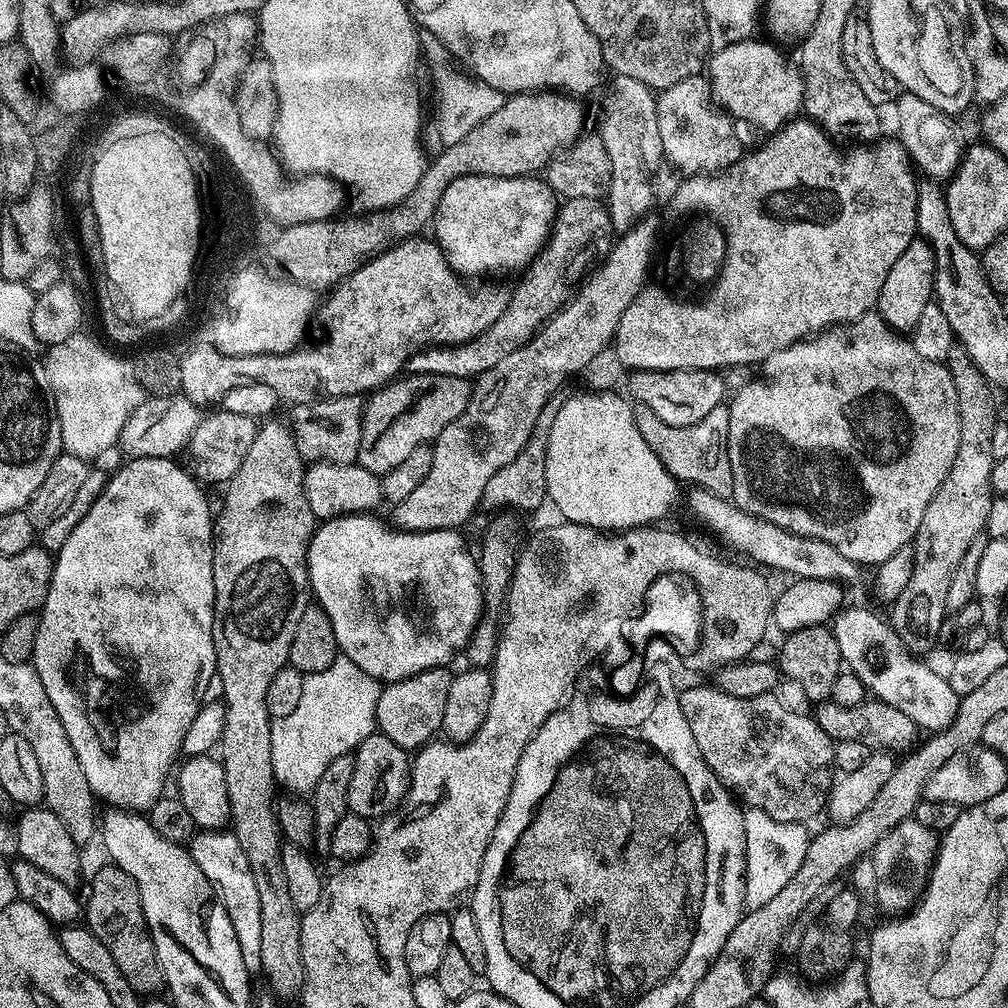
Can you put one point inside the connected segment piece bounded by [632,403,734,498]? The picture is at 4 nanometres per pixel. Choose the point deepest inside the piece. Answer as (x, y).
(698, 455)

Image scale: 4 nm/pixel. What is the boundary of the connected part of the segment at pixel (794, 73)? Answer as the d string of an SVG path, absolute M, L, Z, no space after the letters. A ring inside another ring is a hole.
M760 39L743 40L713 51L706 64L706 75L712 81L712 92L717 101L729 116L768 132L764 134L775 134L801 115L804 75L793 61L791 64L775 48L775 43L767 44Z

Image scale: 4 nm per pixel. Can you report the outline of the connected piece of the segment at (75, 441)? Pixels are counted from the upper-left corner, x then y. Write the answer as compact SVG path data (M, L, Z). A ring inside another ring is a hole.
M77 334L66 338L66 342L51 345L47 349L48 357L42 363L46 370L48 385L52 391L52 401L56 404L56 413L60 423L60 433L64 443L63 451L69 456L95 461L95 456L108 452L119 445L120 435L134 410L142 403L142 389L136 383L135 371L124 360L119 360L112 352L107 352L96 340Z

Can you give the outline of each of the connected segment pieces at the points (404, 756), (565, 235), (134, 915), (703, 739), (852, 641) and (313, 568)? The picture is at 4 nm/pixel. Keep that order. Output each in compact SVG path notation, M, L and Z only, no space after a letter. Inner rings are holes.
M379 730L373 732L356 747L354 753L354 774L350 777L348 810L369 818L387 816L395 808L400 807L408 792L409 779L409 753L390 742L390 738L386 738Z
M570 198L569 200L564 200L559 205L556 219L552 221L552 230L548 234L548 239L544 241L544 247L532 259L532 263L527 265L526 271L523 273L523 275L525 274L524 280L514 284L510 306L506 306L506 310L502 310L502 318L498 318L498 322L494 322L494 326L490 326L490 330L478 334L472 340L467 340L461 344L433 346L425 348L424 351L418 354L414 354L408 359L407 371L413 376L434 374L435 376L449 376L450 378L462 378L463 380L472 380L475 377L486 374L486 370L490 370L490 366L498 366L498 362L502 362L502 358L506 358L509 354L514 354L514 350L526 346L526 342L530 342L530 338L540 331L543 324L551 316L555 316L568 303L570 299L570 288L568 292L568 268L589 267L588 269L591 269L597 262L603 261L608 251L612 249L613 243L612 223L608 217L607 207L600 200L595 200L594 198Z
M104 862L104 865L92 876L92 885L88 888L88 902L82 908L82 916L86 927L95 934L98 942L110 950L118 970L126 982L141 997L148 998L165 987L164 971L158 962L158 950L154 946L154 938L148 929L148 923L142 910L142 898L138 890L138 882L126 874L116 864ZM88 919L88 920L86 920Z
M720 686L688 688L679 693L682 714L686 714L686 723L694 734L694 742L698 742L702 758L710 770L714 770L716 777L747 807L762 810L778 822L804 824L811 816L825 811L834 783L834 742L811 715L803 716L787 708L778 697L769 694L758 698L734 698Z
M841 607L830 621L847 671L853 672L875 699L901 710L919 729L929 733L945 729L954 720L960 705L960 697L947 677L912 656L913 649L885 617L883 620L868 608L848 607Z
M361 514L358 516L339 516L333 520L323 521L317 527L316 532L312 535L312 541L308 547L308 583L310 585L311 595L314 597L315 603L324 611L326 618L330 618L330 626L334 626L334 638L336 639L336 647L346 658L350 658L350 662L354 662L354 666L362 666L362 670L366 670L366 674L373 676L375 680L381 682L391 682L393 680L405 680L407 676L413 676L419 672L425 672L431 668L437 666L447 665L448 659L451 658L455 652L463 653L468 647L468 640L474 634L474 626L480 621L480 614L484 611L484 591L480 589L480 565L478 563L477 557L472 556L468 553L468 548L464 545L464 540L459 535L459 531L453 530L451 528L439 528L433 532L405 532L399 527L393 526L391 523L383 524L382 521L376 517L376 514Z

